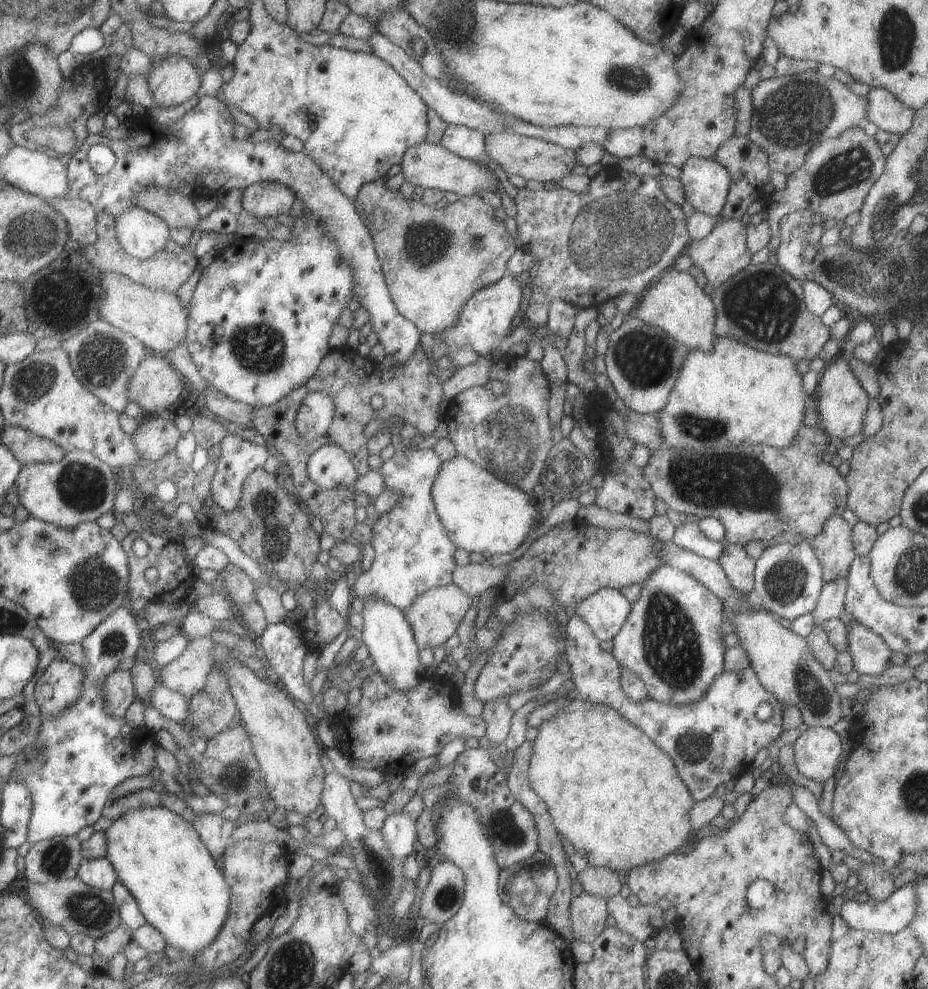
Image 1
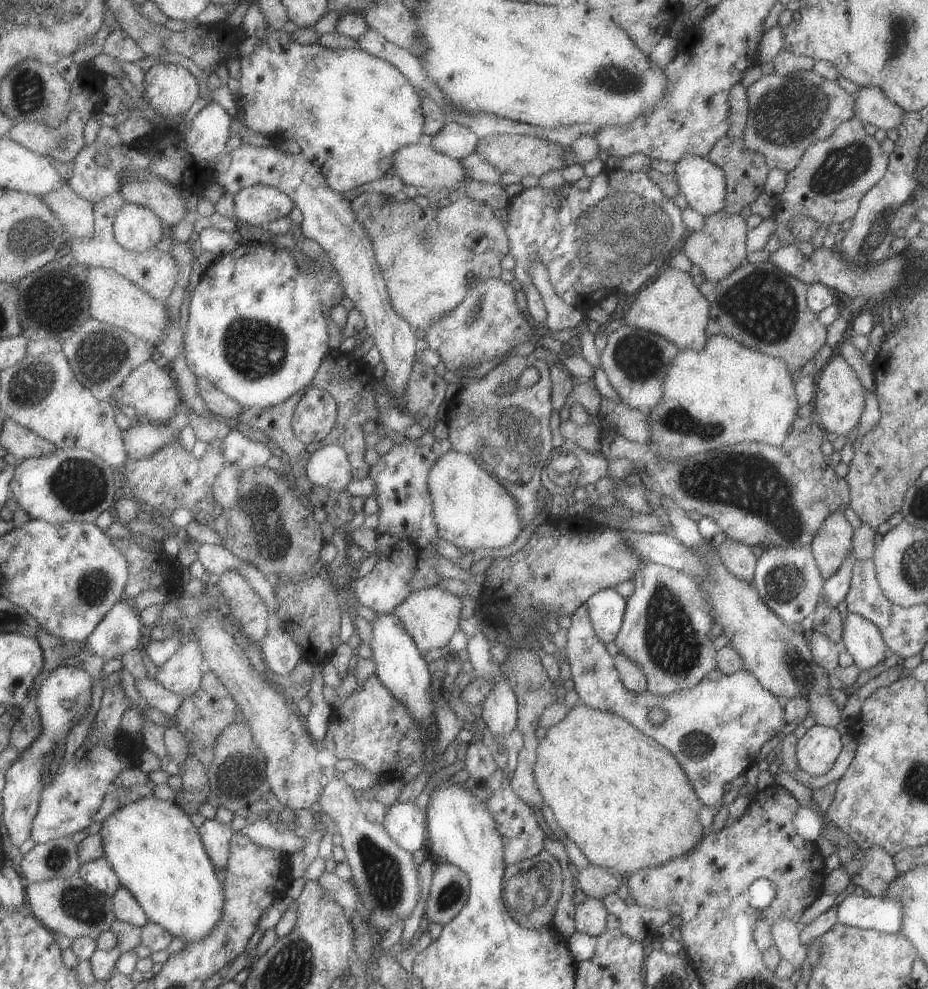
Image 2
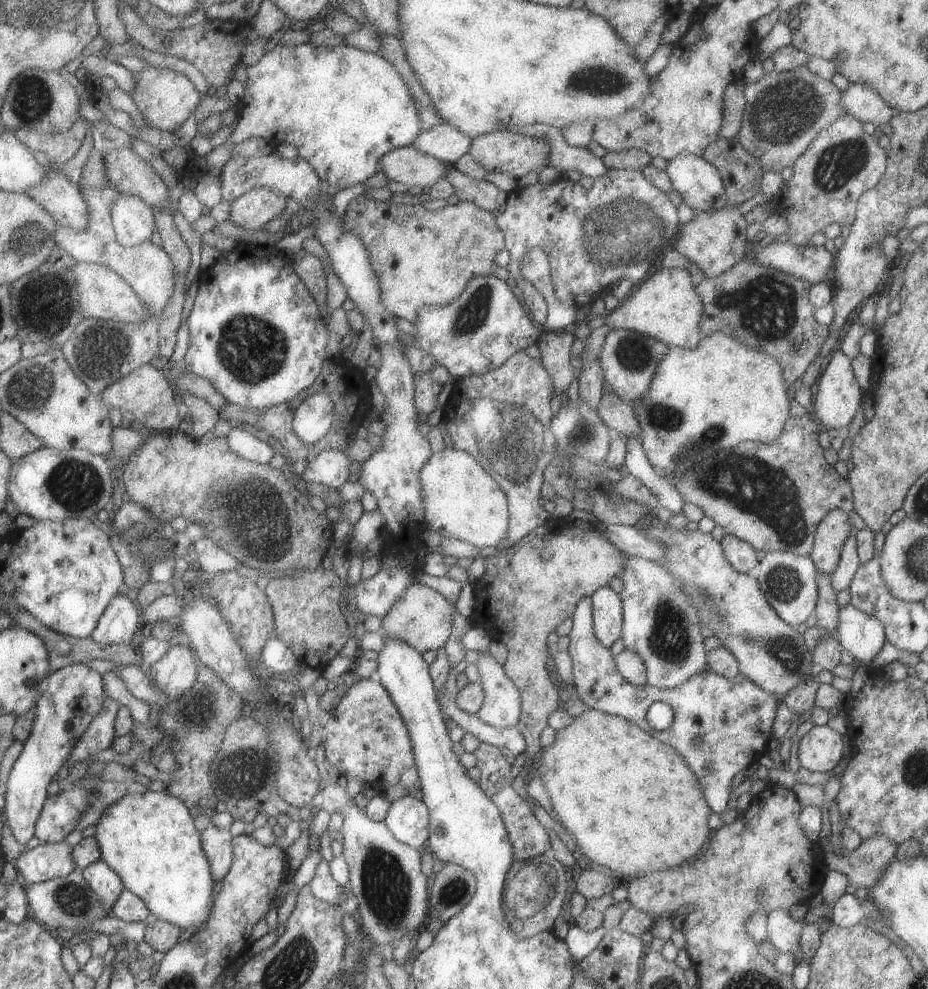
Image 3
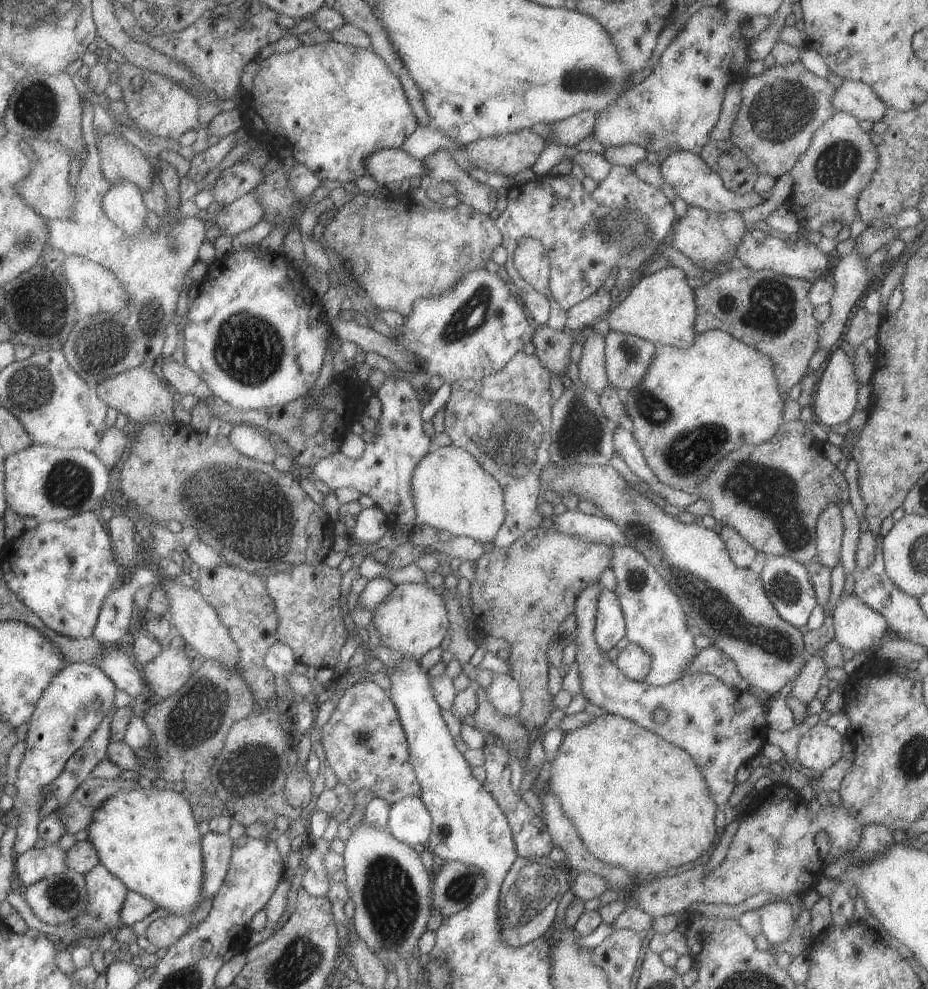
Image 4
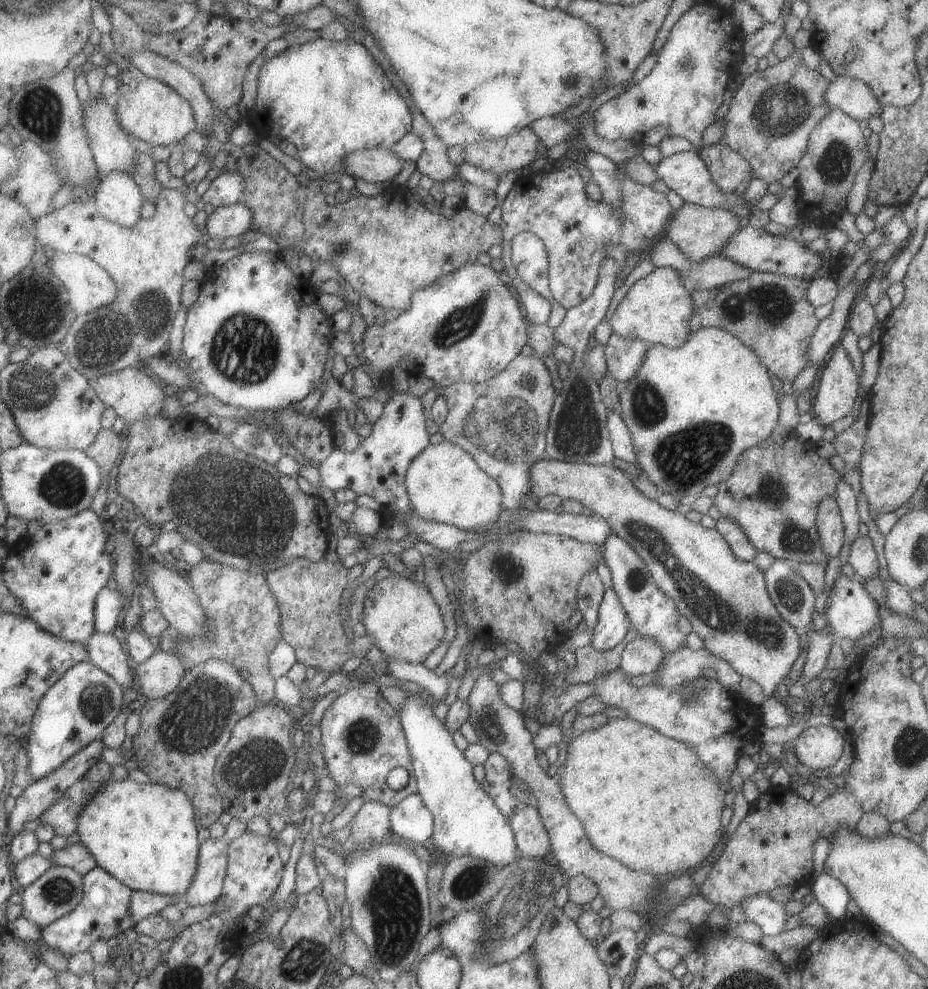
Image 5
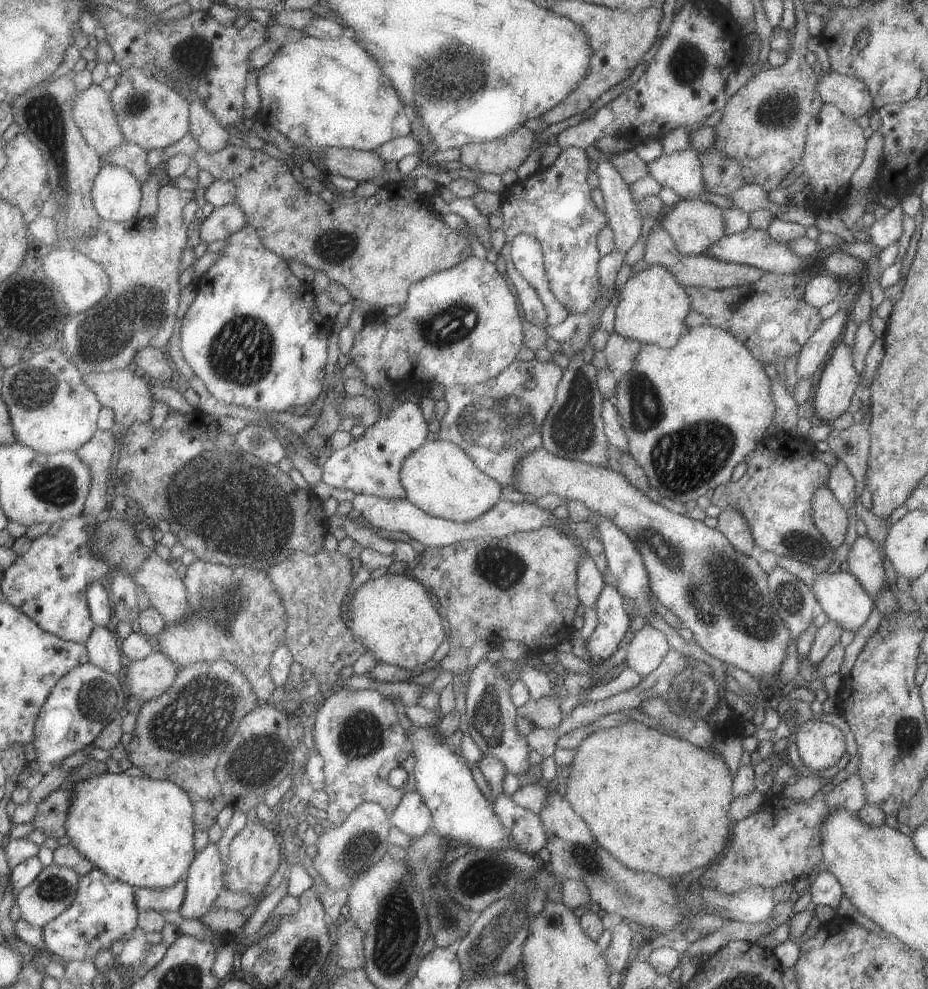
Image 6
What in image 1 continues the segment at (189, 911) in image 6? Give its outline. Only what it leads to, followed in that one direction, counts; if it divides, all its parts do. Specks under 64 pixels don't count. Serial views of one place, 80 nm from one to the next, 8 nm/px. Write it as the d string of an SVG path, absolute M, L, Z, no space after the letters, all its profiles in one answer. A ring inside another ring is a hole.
M196 813L193 824L200 832L205 844L208 845L215 860L218 861L219 858L224 860L226 848L233 840L233 833L236 830L235 822L225 820L219 813Z

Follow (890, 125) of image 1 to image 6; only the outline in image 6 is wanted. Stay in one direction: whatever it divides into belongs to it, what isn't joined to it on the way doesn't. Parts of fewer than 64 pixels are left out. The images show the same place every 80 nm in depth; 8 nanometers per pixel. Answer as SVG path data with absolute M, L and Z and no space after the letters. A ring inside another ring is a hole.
M830 71L820 75L815 90L823 103L833 104L839 112L859 118L872 106L872 98L865 83L847 75Z

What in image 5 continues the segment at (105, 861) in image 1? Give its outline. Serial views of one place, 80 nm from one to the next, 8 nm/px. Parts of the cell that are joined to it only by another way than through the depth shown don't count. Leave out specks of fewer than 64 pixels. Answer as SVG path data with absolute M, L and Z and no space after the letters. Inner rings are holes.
M95 867L84 876L84 899L75 911L62 916L57 922L49 924L42 930L43 942L66 959L76 954L88 951L97 940L107 941L113 936L121 939L123 932L134 929L137 924L133 920L130 909L133 889L109 874L104 868Z

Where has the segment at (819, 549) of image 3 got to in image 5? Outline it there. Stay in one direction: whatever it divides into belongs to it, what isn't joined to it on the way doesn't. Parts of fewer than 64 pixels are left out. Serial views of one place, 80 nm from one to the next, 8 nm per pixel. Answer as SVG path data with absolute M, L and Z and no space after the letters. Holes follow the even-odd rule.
M823 497L819 501L815 524L828 559L837 556L844 541L844 526L834 497Z

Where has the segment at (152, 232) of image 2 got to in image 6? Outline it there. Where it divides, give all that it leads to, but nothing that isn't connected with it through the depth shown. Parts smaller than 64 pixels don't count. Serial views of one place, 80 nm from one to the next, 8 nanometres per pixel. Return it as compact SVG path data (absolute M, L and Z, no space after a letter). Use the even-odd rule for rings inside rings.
M115 163L102 166L93 185L93 200L103 220L126 223L135 220L143 184L134 172Z

